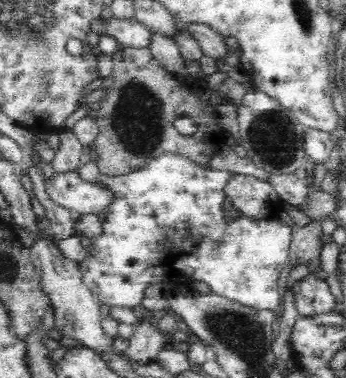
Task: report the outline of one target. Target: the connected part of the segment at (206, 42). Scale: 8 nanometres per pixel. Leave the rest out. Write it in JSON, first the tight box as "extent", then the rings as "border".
{"extent":[172,17,227,59],"border":[[[174,17],[173,23],[175,23],[175,31],[172,33],[172,38],[176,39],[182,33],[187,33],[187,35],[190,35],[199,44],[205,56],[222,59],[227,55],[223,37],[208,25],[202,23],[184,23],[182,20],[176,20]]]}

